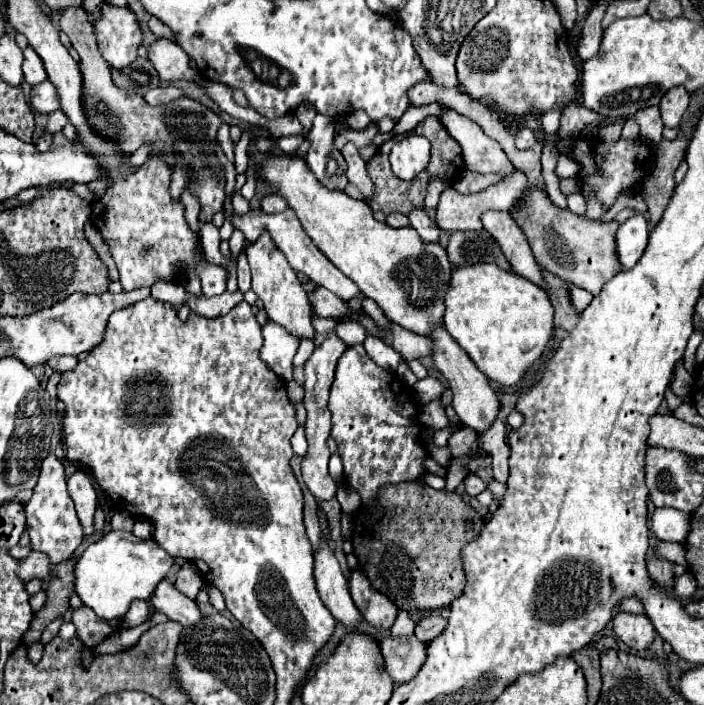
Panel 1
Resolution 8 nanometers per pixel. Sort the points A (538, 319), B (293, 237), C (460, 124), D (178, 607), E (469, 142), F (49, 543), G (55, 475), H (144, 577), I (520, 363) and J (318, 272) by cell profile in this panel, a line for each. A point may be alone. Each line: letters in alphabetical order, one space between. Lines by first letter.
A I
B J
C E
D
F G
H

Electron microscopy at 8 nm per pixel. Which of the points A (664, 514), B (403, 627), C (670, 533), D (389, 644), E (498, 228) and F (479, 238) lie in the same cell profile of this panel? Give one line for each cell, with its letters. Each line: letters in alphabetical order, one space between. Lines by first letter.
A C
B
D
E
F

